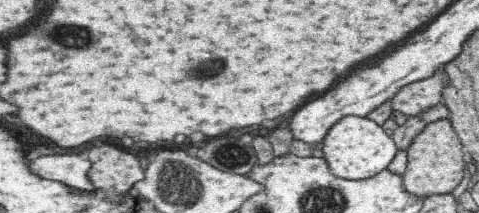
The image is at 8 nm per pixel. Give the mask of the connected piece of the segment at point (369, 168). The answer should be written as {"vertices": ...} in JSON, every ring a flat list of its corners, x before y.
{"vertices":[[348,116,340,119,331,127,322,142,321,150,330,171,336,177,347,180,363,180,386,170,398,149,392,136,388,136,379,123,367,117]]}

